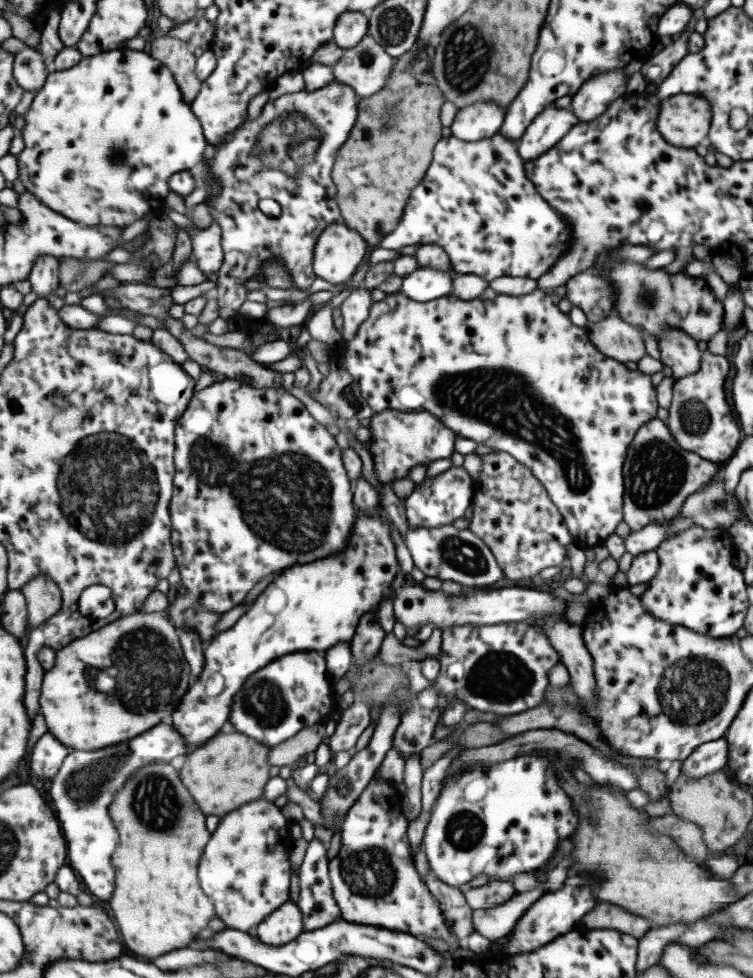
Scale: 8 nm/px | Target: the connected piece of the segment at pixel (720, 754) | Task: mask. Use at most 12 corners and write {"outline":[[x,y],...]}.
{"outline":[[724,736],[703,742],[681,761],[679,774],[697,780],[725,770]]}

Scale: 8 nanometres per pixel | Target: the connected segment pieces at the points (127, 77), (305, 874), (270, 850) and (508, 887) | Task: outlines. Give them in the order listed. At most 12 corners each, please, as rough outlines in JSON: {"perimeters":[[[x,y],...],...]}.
{"perimeters":[[[172,70],[54,71],[19,178],[87,226],[164,208],[209,148]],[[309,842],[299,869],[304,930],[343,920],[327,844]],[[265,798],[220,818],[200,883],[253,932],[291,899],[291,822]],[[490,880],[462,891],[474,910],[495,908],[518,893],[511,881]]]}

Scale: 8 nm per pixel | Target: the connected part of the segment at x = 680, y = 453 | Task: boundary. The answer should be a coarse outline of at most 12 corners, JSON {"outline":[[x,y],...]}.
{"outline":[[653,418],[622,466],[630,532],[666,524],[722,464]]}

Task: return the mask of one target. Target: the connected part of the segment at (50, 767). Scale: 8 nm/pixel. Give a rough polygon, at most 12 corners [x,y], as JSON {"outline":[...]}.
{"outline":[[45,734],[28,764],[41,779],[57,777],[69,748]]}

